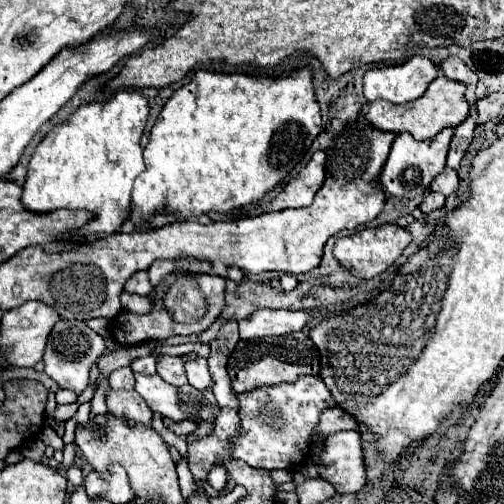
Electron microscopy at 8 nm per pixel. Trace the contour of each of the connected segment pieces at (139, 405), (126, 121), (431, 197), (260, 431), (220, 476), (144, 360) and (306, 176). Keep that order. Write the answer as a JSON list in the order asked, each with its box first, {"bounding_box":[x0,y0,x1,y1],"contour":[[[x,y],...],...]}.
[{"bounding_box":[107,389,153,425],"contour":[[[111,389],[107,393],[107,407],[115,417],[125,419],[133,425],[137,425],[137,423],[151,425],[153,423],[153,411],[147,407],[147,403],[141,399],[141,395],[135,391],[113,391]]]},{"bounding_box":[21,91,149,237],"contour":[[[119,91],[105,103],[81,105],[67,123],[61,123],[51,133],[47,133],[47,137],[35,149],[29,161],[29,173],[21,195],[21,203],[25,205],[25,209],[33,213],[49,213],[65,207],[65,209],[87,209],[95,213],[95,217],[81,227],[83,231],[69,231],[75,237],[105,237],[119,231],[129,215],[133,181],[145,169],[139,139],[143,135],[147,115],[149,115],[149,105],[139,91]]]},{"bounding_box":[419,193,445,215],"contour":[[[427,193],[427,197],[425,197],[423,203],[419,205],[419,209],[421,209],[425,215],[429,215],[429,213],[433,213],[433,211],[439,211],[443,205],[445,205],[445,195],[441,195],[441,193]]]},{"bounding_box":[233,377,335,469],"contour":[[[303,377],[295,383],[281,383],[275,387],[261,387],[257,391],[247,391],[239,395],[239,435],[233,439],[233,457],[243,459],[251,467],[261,469],[295,469],[307,459],[309,443],[313,431],[319,425],[319,415],[335,407],[331,391],[319,377]]]},{"bounding_box":[207,467,227,491],"contour":[[[213,467],[207,481],[209,481],[209,485],[211,485],[213,489],[221,491],[221,489],[225,487],[225,483],[227,483],[227,473],[225,473],[225,469],[223,469],[223,467]]]},{"bounding_box":[131,355,159,373],"contour":[[[149,355],[149,357],[139,357],[131,369],[137,371],[137,373],[155,373],[157,371],[157,361],[159,361],[159,355]]]},{"bounding_box":[249,151,327,215],"contour":[[[315,151],[311,161],[299,171],[299,175],[295,179],[289,181],[289,185],[279,193],[279,197],[269,201],[267,205],[261,205],[255,211],[249,211],[249,215],[311,205],[315,193],[319,191],[319,187],[323,185],[323,179],[325,179],[325,163],[327,163],[325,151]]]}]

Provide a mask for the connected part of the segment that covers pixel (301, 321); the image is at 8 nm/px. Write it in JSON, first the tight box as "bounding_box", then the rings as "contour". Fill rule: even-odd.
{"bounding_box":[239,309,311,339],"contour":[[[261,309],[255,315],[239,321],[241,339],[259,339],[269,335],[289,335],[299,333],[311,323],[311,313],[307,311],[285,311],[285,309]]]}

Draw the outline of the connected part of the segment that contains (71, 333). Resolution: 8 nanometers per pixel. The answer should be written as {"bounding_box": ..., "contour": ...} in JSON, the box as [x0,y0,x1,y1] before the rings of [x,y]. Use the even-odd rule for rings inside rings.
{"bounding_box":[43,321,107,395],"contour":[[[59,321],[49,339],[47,339],[47,349],[43,355],[45,361],[45,373],[61,387],[61,389],[69,389],[77,395],[81,395],[87,385],[89,385],[89,375],[91,375],[91,367],[97,365],[99,357],[105,353],[107,345],[105,339],[101,335],[97,335],[95,331],[91,331],[83,321]]]}

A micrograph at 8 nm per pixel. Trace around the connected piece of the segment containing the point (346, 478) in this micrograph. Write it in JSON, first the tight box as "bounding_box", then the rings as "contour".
{"bounding_box":[319,431,367,493],"contour":[[[341,431],[325,439],[319,475],[329,481],[337,493],[359,493],[367,485],[359,431]]]}

